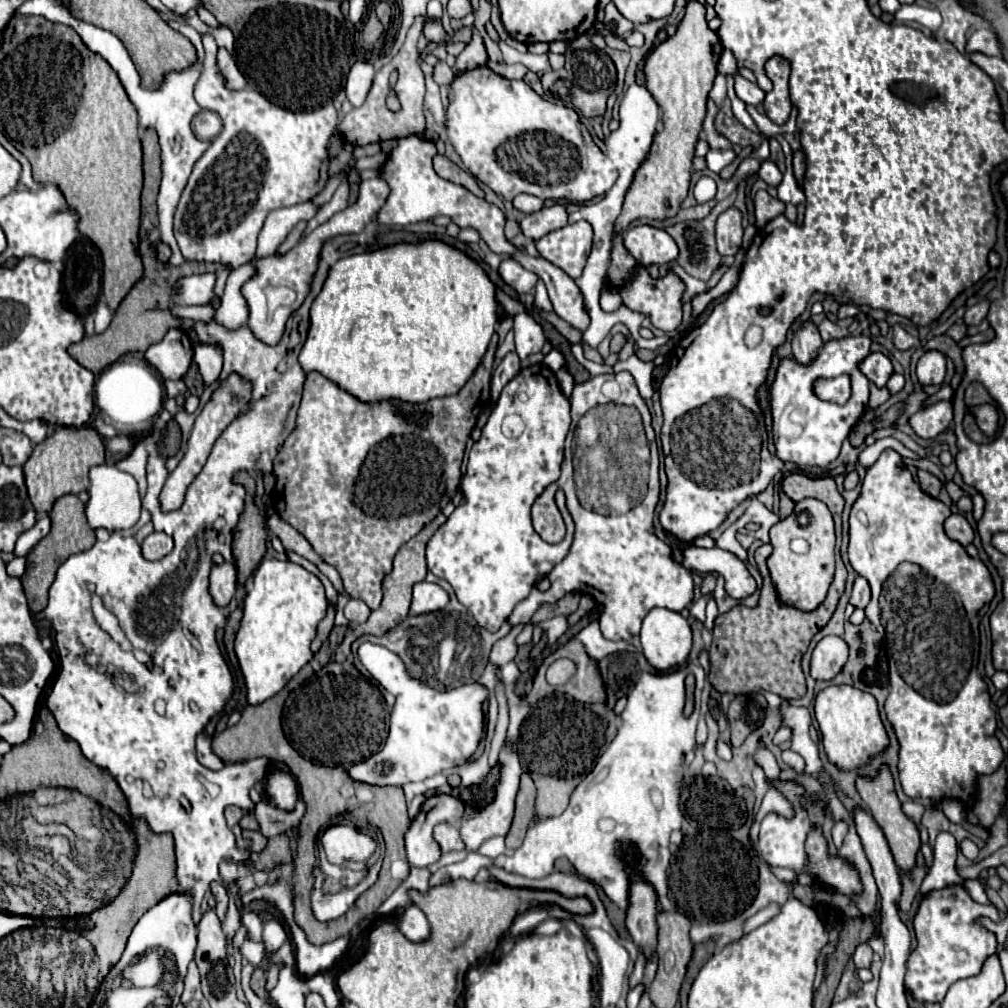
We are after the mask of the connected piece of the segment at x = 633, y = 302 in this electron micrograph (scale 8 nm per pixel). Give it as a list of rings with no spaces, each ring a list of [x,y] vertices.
[[[635,269],[635,277],[631,277],[631,285],[627,285],[627,289],[623,289],[621,299],[623,305],[629,307],[635,313],[643,313],[651,319],[653,327],[661,329],[661,331],[675,331],[681,325],[681,297],[685,293],[685,283],[679,279],[677,273],[667,271],[663,277],[651,277],[647,271]]]

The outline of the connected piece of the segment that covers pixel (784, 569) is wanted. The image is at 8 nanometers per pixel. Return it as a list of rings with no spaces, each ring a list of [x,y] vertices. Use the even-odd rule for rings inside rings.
[[[803,499],[789,517],[771,527],[769,535],[773,553],[767,559],[767,567],[779,601],[805,613],[817,609],[825,601],[835,573],[835,526],[831,511],[819,499]]]

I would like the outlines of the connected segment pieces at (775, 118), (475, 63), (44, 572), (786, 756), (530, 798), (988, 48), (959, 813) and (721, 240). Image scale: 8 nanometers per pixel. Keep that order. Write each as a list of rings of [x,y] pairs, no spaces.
[[[773,69],[769,75],[773,81],[773,91],[765,95],[765,113],[777,125],[783,125],[791,113],[791,99],[789,99],[789,89],[787,89],[789,77],[787,75],[789,73],[785,73],[783,69]]]
[[[473,29],[473,37],[471,41],[465,45],[465,49],[457,55],[455,65],[453,65],[453,75],[457,77],[459,73],[465,73],[467,69],[477,69],[477,67],[485,67],[489,61],[483,37],[477,29]]]
[[[63,495],[61,499],[57,499],[55,505],[53,505],[53,511],[51,511],[51,531],[27,555],[27,569],[25,569],[23,577],[21,577],[21,583],[23,583],[23,589],[25,589],[31,611],[37,613],[37,611],[45,609],[47,589],[55,581],[55,573],[57,573],[57,569],[61,565],[59,561],[65,561],[73,553],[87,551],[93,545],[95,545],[95,531],[87,525],[85,503],[77,495]]]
[[[787,749],[787,751],[783,751],[783,761],[787,763],[787,765],[791,765],[793,769],[797,769],[797,771],[803,771],[803,767],[805,767],[805,761],[803,761],[803,757],[799,755],[799,753],[795,753],[795,751],[791,751],[791,749]]]
[[[523,773],[519,793],[515,799],[515,817],[513,817],[509,833],[505,835],[505,845],[509,849],[517,849],[523,843],[525,831],[535,817],[533,807],[535,807],[535,785],[533,785],[531,777],[527,773]]]
[[[991,27],[977,29],[969,41],[967,41],[967,53],[985,53],[985,55],[1001,55],[1001,45],[999,39],[995,37],[995,31]]]
[[[943,799],[941,805],[943,805],[943,813],[947,815],[949,821],[963,823],[963,819],[965,819],[965,809],[963,809],[963,805],[961,805],[957,799]]]
[[[729,207],[717,217],[717,251],[725,255],[735,255],[741,247],[743,237],[743,215],[739,209]]]

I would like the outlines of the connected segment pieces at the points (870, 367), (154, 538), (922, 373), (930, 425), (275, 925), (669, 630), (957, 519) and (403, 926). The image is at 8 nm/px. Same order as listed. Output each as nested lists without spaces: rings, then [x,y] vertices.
[[[869,353],[863,361],[859,361],[859,369],[877,387],[885,387],[889,375],[893,373],[893,365],[883,353]]]
[[[155,531],[155,533],[151,533],[151,535],[143,541],[141,549],[143,549],[143,557],[145,557],[145,559],[157,561],[157,559],[163,559],[165,555],[171,553],[173,541],[171,541],[169,535]]]
[[[927,351],[917,361],[917,377],[921,385],[941,385],[945,379],[945,355],[939,351]]]
[[[937,401],[935,405],[929,405],[929,407],[921,409],[919,413],[915,413],[909,423],[919,437],[933,439],[941,431],[945,431],[951,421],[953,421],[951,403],[949,401]]]
[[[271,917],[271,919],[265,923],[265,929],[263,929],[265,951],[267,951],[267,953],[277,951],[285,941],[287,941],[287,931],[285,931],[285,927],[281,925],[281,921],[279,921],[277,917]]]
[[[653,609],[643,619],[643,653],[657,671],[683,667],[687,663],[691,643],[691,627],[681,613],[669,609]]]
[[[951,515],[945,521],[945,533],[953,541],[959,541],[963,547],[967,547],[973,541],[973,535],[975,535],[973,529],[971,529],[971,525],[967,523],[967,519],[963,515]]]
[[[409,903],[403,911],[403,915],[399,915],[399,921],[393,921],[393,925],[409,939],[409,941],[423,941],[429,937],[429,923],[425,913]]]

